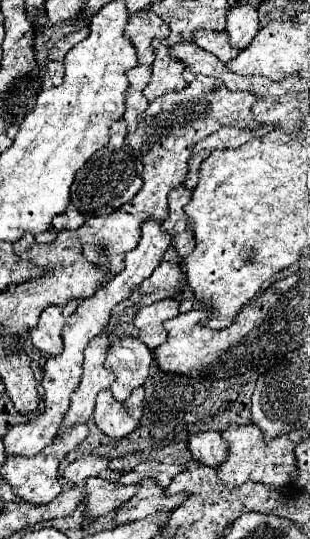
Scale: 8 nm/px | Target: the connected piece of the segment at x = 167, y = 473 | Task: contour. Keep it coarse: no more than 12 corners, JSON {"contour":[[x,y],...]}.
{"contour":[[197,460],[183,466],[141,462],[119,478],[121,484],[137,484],[153,478],[167,488],[175,474],[199,466]]}

